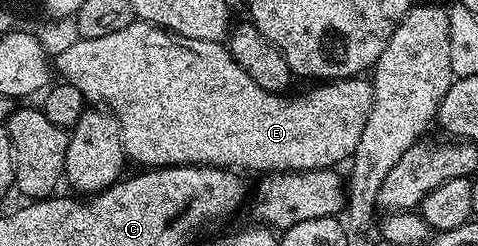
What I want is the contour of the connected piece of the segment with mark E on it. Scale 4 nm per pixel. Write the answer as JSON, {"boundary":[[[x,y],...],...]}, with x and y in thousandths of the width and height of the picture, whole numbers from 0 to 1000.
{"boundary":[[[282,81],[268,98],[268,114],[251,114],[251,130],[232,130],[228,146],[201,146],[199,154],[165,154],[163,171],[151,179],[146,195],[136,199],[134,211],[111,224],[109,268],[117,289],[119,313],[132,337],[163,358],[174,382],[178,411],[188,423],[211,423],[228,459],[236,463],[238,484],[247,492],[247,512],[255,528],[255,602],[264,618],[264,638],[276,663],[291,659],[291,679],[297,683],[328,683],[333,675],[462,675],[467,683],[487,683],[492,695],[508,699],[506,691],[548,691],[546,699],[613,699],[619,691],[680,691],[684,683],[705,679],[705,659],[715,659],[734,638],[741,606],[753,573],[753,553],[762,541],[762,504],[770,500],[772,447],[780,423],[780,358],[776,337],[764,313],[751,309],[745,317],[711,317],[692,329],[688,341],[665,341],[659,366],[649,366],[642,382],[632,382],[626,398],[598,398],[607,390],[592,390],[590,382],[571,382],[552,358],[544,358],[544,341],[536,341],[536,325],[527,325],[527,309],[519,309],[519,293],[510,293],[510,276],[502,276],[502,260],[494,260],[494,244],[483,236],[481,207],[467,175],[437,171],[435,163],[402,163],[400,154],[377,154],[368,138],[358,138],[354,122],[339,122],[331,106],[322,106],[314,89],[299,89]]]}

